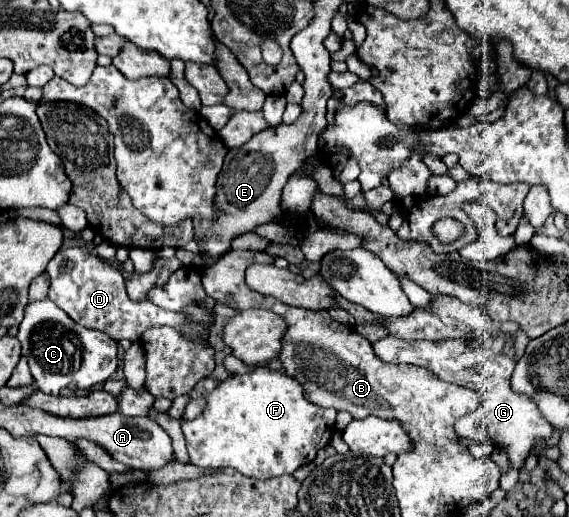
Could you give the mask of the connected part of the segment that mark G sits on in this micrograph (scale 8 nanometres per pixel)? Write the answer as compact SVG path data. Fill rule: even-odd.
M384 337L372 343L372 351L384 361L394 365L416 365L432 371L442 381L462 385L474 389L482 395L482 401L476 411L464 415L454 423L454 431L460 437L468 437L480 441L478 431L482 429L492 441L498 441L502 449L508 453L510 465L520 469L530 455L534 441L552 437L552 427L540 415L534 401L526 399L526 395L518 395L510 389L510 377L516 367L512 343L504 337L494 337L490 341L490 349L480 349L480 345L468 345L464 339L448 339L448 341L404 341L398 337Z

